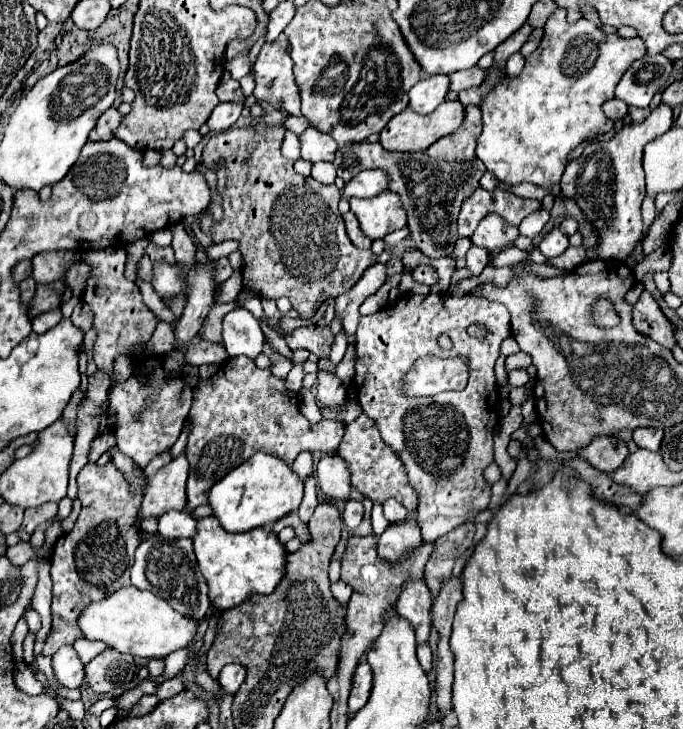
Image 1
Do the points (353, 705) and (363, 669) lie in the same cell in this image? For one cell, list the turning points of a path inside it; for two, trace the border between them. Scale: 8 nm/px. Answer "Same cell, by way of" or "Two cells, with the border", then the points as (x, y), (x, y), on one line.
Same cell, by way of (361, 701)

